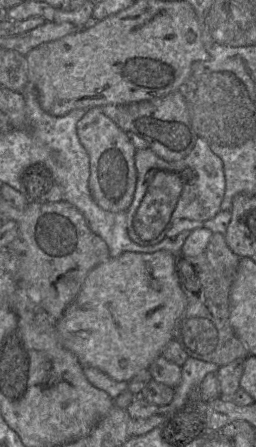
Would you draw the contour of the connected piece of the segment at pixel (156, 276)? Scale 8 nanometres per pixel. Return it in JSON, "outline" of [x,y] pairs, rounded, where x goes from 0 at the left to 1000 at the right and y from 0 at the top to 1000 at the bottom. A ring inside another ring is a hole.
{"outline":[[[641,559],[590,568],[488,564],[363,600],[301,664],[215,720],[238,770],[297,794],[324,821],[379,823],[453,852],[500,855],[547,830],[578,826],[676,758],[684,723],[730,687],[691,602],[699,575]]]}

